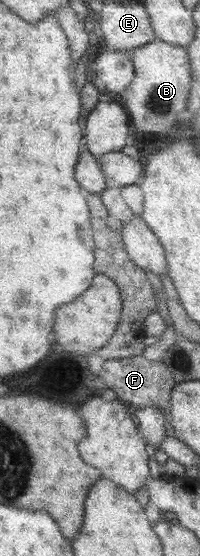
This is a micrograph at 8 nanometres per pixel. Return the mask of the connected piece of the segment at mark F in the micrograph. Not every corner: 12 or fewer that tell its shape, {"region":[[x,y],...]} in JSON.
{"region":[[144,354],[113,359],[97,376],[132,407],[172,413],[177,380]]}

